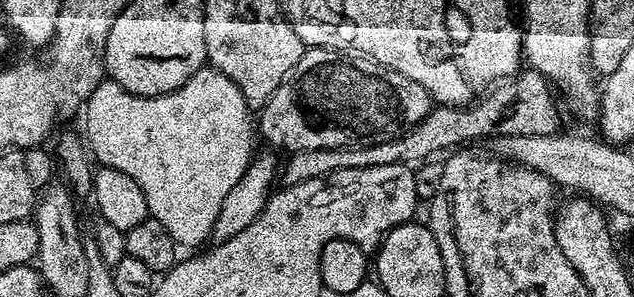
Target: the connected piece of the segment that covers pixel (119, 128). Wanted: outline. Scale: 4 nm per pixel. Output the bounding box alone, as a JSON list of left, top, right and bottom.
[84,67,256,246]

